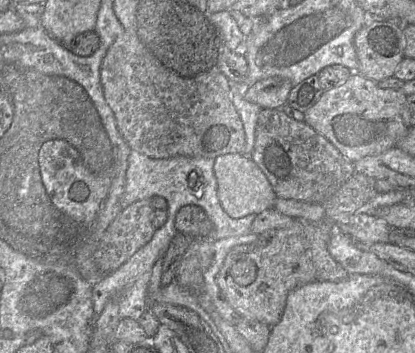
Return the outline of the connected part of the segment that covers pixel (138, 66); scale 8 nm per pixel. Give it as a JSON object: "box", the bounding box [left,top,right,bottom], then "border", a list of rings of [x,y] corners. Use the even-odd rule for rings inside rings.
{"box":[100,30,245,159],"border":[[[124,30],[107,50],[100,69],[100,81],[118,130],[132,151],[154,159],[177,156],[216,158],[229,153],[244,154],[245,130],[231,99],[231,82],[220,69],[196,77],[180,76],[165,67],[145,47],[136,30]]]}

